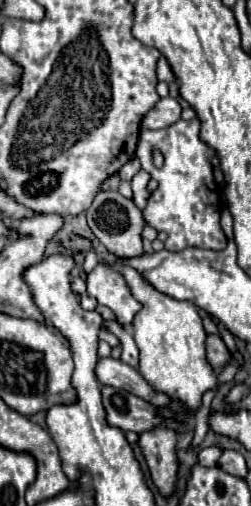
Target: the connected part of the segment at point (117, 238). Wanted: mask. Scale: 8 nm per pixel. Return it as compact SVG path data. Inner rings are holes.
M101 191L93 199L91 207L87 209L87 223L93 231L93 235L105 245L105 249L119 259L131 259L137 255L143 255L143 239L141 231L145 227L145 221L141 217L141 209L127 197L123 197L119 191Z

